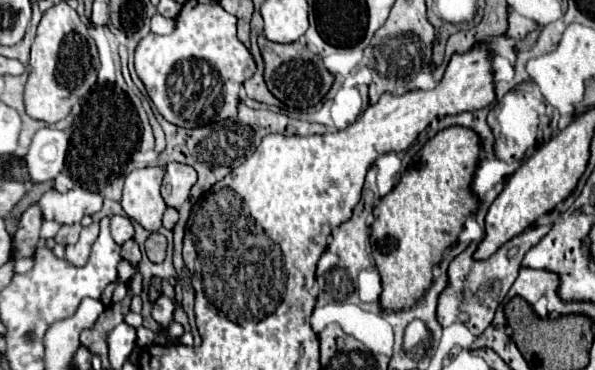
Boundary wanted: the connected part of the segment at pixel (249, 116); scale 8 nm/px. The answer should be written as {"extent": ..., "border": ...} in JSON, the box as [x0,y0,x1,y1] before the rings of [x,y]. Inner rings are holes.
{"extent":[155,104,327,246],"border":[[[239,104],[239,114],[231,120],[223,120],[223,122],[215,122],[215,124],[209,124],[209,126],[201,126],[201,128],[193,128],[193,130],[187,130],[187,128],[179,128],[171,122],[167,122],[163,116],[155,116],[157,122],[161,124],[165,136],[167,136],[167,146],[165,150],[159,154],[157,158],[157,166],[163,166],[163,162],[183,162],[183,164],[189,164],[197,170],[199,174],[199,180],[197,184],[191,188],[191,194],[189,194],[189,200],[181,206],[179,214],[179,222],[175,226],[175,246],[179,246],[181,238],[183,238],[183,230],[185,230],[185,222],[187,222],[187,216],[191,212],[191,206],[193,206],[193,200],[197,200],[203,192],[207,192],[213,184],[217,184],[219,180],[223,180],[237,164],[241,164],[247,156],[253,154],[253,144],[257,146],[261,142],[261,138],[265,134],[271,134],[271,132],[277,132],[277,134],[301,134],[301,136],[309,136],[309,134],[325,134],[327,128],[321,126],[321,124],[313,124],[313,122],[305,122],[305,120],[295,120],[295,118],[289,118],[281,112],[271,112],[271,110],[253,110],[253,108],[247,108],[245,104]],[[239,148],[245,148],[245,156],[239,152]]]}

